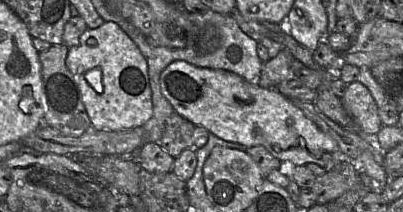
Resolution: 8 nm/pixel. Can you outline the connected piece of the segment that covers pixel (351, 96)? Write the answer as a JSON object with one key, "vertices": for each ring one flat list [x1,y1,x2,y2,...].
{"vertices":[[360,82,348,84,342,104,359,129,367,134,377,134,382,122,378,114,378,106,369,89]]}

